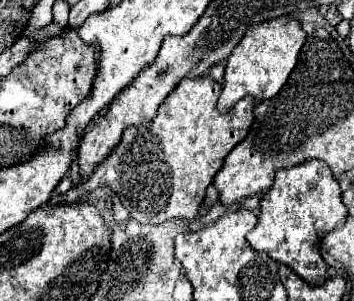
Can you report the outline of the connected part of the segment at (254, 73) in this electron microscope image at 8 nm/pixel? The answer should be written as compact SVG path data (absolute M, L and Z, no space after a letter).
M279 16L275 20L267 20L263 24L249 28L249 32L243 36L243 40L235 46L235 50L227 58L223 92L219 96L217 110L229 112L245 96L251 96L255 102L273 98L283 88L291 70L295 68L305 38L307 38L305 30L291 16Z

